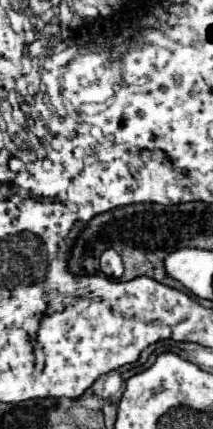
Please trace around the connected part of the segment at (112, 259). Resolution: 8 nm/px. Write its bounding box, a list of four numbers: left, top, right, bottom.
[100,248,124,279]

